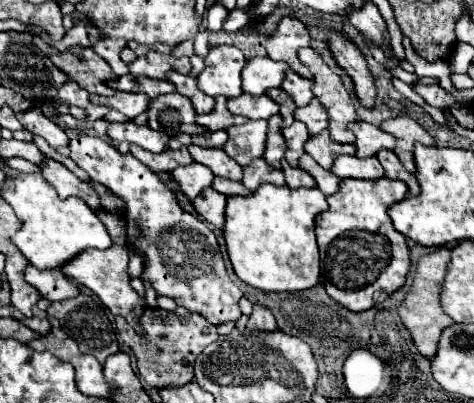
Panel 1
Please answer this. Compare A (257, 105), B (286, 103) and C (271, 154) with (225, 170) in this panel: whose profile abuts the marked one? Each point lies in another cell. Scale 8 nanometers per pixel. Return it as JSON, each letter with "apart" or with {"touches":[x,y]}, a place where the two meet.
{"A":"apart","B":"apart","C":"apart"}

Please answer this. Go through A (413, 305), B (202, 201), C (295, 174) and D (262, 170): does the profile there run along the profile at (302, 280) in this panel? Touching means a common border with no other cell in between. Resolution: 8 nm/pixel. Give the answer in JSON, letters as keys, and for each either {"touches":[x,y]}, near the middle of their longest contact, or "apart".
{"A":"apart","B":{"touches":[224,213]},"C":{"touches":[299,187]},"D":{"touches":[268,182]}}

